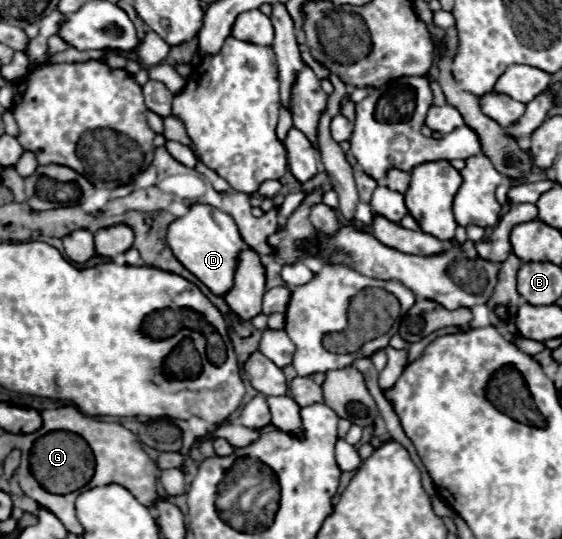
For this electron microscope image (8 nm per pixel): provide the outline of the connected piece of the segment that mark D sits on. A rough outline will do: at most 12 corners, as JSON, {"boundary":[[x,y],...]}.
{"boundary":[[207,204],[169,224],[175,258],[213,294],[233,286],[245,242]]}

